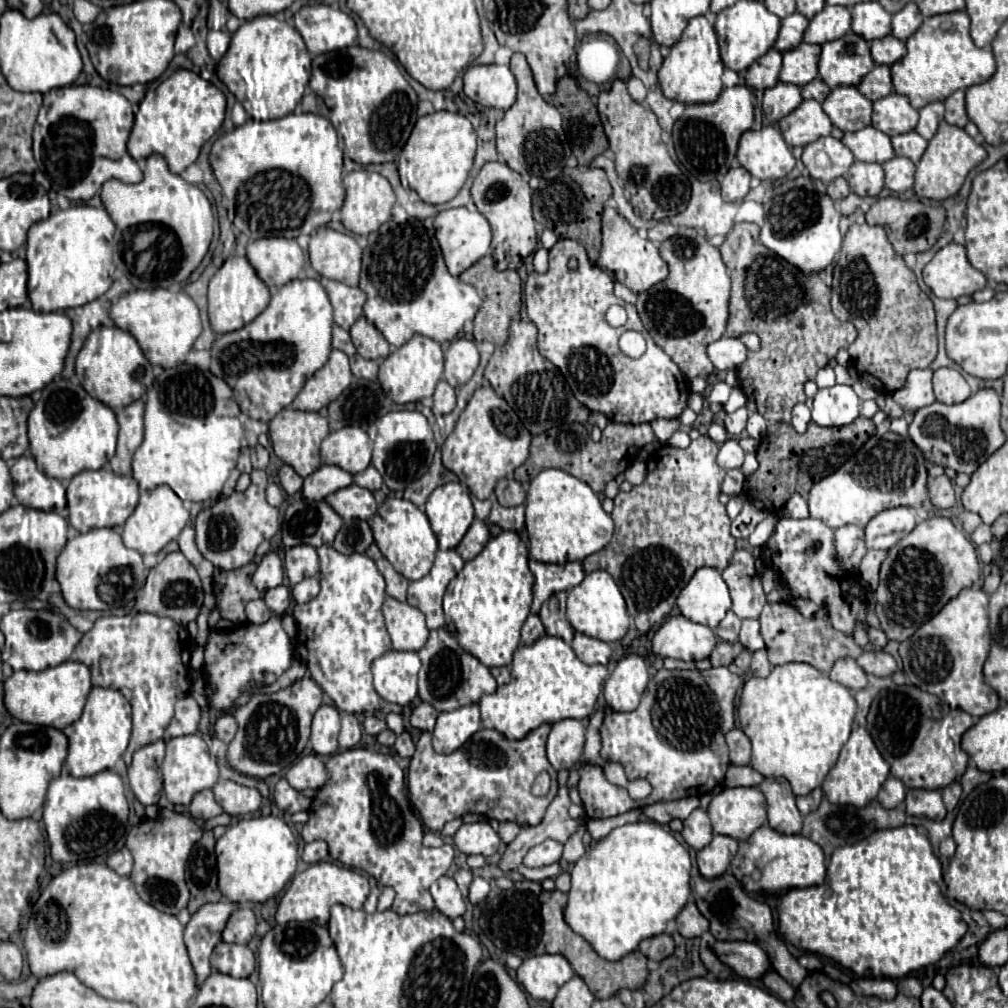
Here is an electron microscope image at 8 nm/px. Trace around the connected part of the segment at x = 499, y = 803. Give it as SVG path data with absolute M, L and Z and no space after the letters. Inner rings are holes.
M543 724L531 734L527 734L523 740L509 742L497 730L481 728L467 740L463 748L455 750L449 756L437 754L431 746L431 734L423 732L417 742L417 750L411 758L407 774L409 798L413 806L419 810L423 824L429 830L439 832L445 822L459 818L467 812L485 814L495 820L517 820L519 826L539 824L551 798L557 794L559 788L557 770L549 764L545 756L545 742L549 730L551 726ZM543 770L551 776L551 790L545 798L537 798L529 792L529 786L535 780L535 776Z

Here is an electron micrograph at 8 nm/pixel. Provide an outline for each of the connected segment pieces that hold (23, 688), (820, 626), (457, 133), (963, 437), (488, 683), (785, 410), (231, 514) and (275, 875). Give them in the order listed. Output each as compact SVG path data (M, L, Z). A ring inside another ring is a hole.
M69 660L41 672L31 672L31 670L13 672L5 680L5 706L9 714L19 718L21 722L63 730L71 722L75 722L83 712L83 702L87 700L89 690L91 690L89 666Z
M775 602L775 604L765 604L761 616L761 634L767 646L767 654L769 654L769 662L773 666L779 664L789 664L789 662L805 662L815 666L821 672L829 672L831 666L835 664L835 660L843 658L843 656L851 656L851 658L859 658L863 648L855 644L855 640L841 632L835 630L829 622L829 614L827 610L817 610L811 616L803 616L797 608L785 604L785 602Z
M433 112L419 118L413 126L411 138L399 156L401 182L409 184L423 202L443 204L457 196L463 188L475 158L477 134L473 124L455 112Z
M989 388L979 390L961 404L947 406L933 402L915 412L909 426L909 438L923 450L927 462L973 474L1007 440L999 426L999 406L999 396Z
M445 628L433 630L427 644L417 654L423 664L419 670L419 698L435 706L439 712L475 704L483 694L493 694L497 688L489 668L483 666L475 656L467 654Z
M735 224L725 242L721 244L723 262L731 274L731 306L729 306L729 322L727 336L741 336L743 332L757 332L761 336L761 350L749 352L747 360L737 368L737 378L747 396L753 396L757 402L757 410L769 422L789 422L791 410L795 404L805 402L807 396L803 386L807 380L815 380L815 374L829 364L831 358L841 348L849 348L857 338L857 330L851 322L841 322L829 306L831 288L821 280L819 274L803 274L799 268L771 252L759 242L759 226L757 224ZM779 318L787 318L787 328L777 326Z
M263 470L251 472L251 484L245 492L233 492L215 506L201 510L195 518L195 542L199 552L217 568L233 570L249 564L255 556L257 546L273 538L275 526L279 526L279 510L269 506L265 500L265 488L269 478Z
M277 816L241 818L217 840L219 892L235 904L263 904L279 894L297 868L297 840L291 828Z

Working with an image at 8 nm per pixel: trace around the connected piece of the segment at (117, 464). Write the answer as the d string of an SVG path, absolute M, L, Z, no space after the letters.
M143 400L133 402L123 410L115 410L115 416L119 422L119 442L117 442L117 454L109 462L115 474L121 474L121 476L131 474L131 458L143 442L143 410L145 410Z

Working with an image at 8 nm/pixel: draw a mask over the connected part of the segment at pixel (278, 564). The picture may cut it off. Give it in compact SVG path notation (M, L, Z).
M267 552L253 574L253 584L259 592L283 584L283 562L277 552Z

